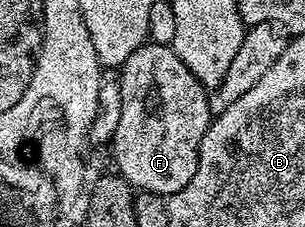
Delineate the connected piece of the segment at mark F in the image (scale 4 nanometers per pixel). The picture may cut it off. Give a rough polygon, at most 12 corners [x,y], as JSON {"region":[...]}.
{"region":[[169,45],[121,68],[116,170],[170,197],[193,179],[210,96]]}

